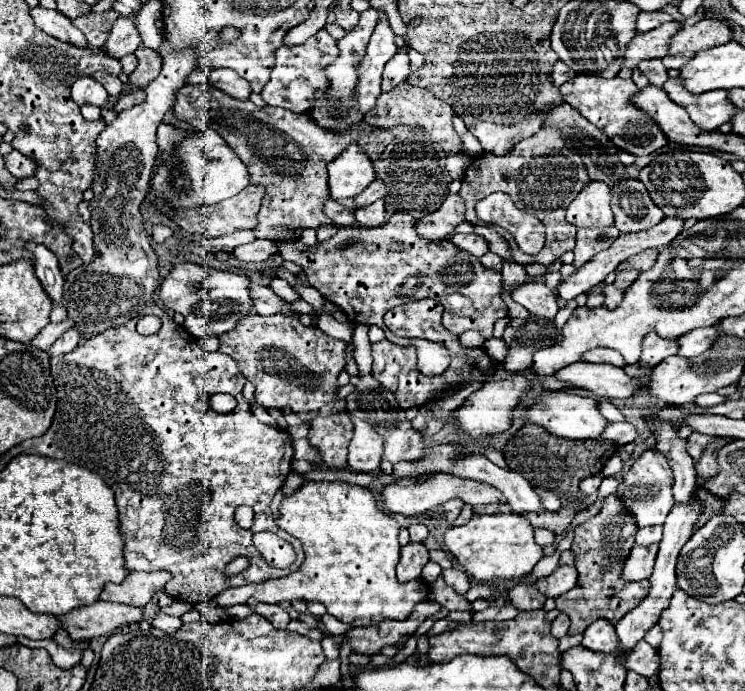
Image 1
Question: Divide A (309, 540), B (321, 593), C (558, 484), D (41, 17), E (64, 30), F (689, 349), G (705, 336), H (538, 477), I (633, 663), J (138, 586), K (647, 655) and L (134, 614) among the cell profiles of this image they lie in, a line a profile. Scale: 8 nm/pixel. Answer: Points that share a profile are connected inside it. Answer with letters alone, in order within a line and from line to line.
A B
C H
D E
F G
I K
J
L

